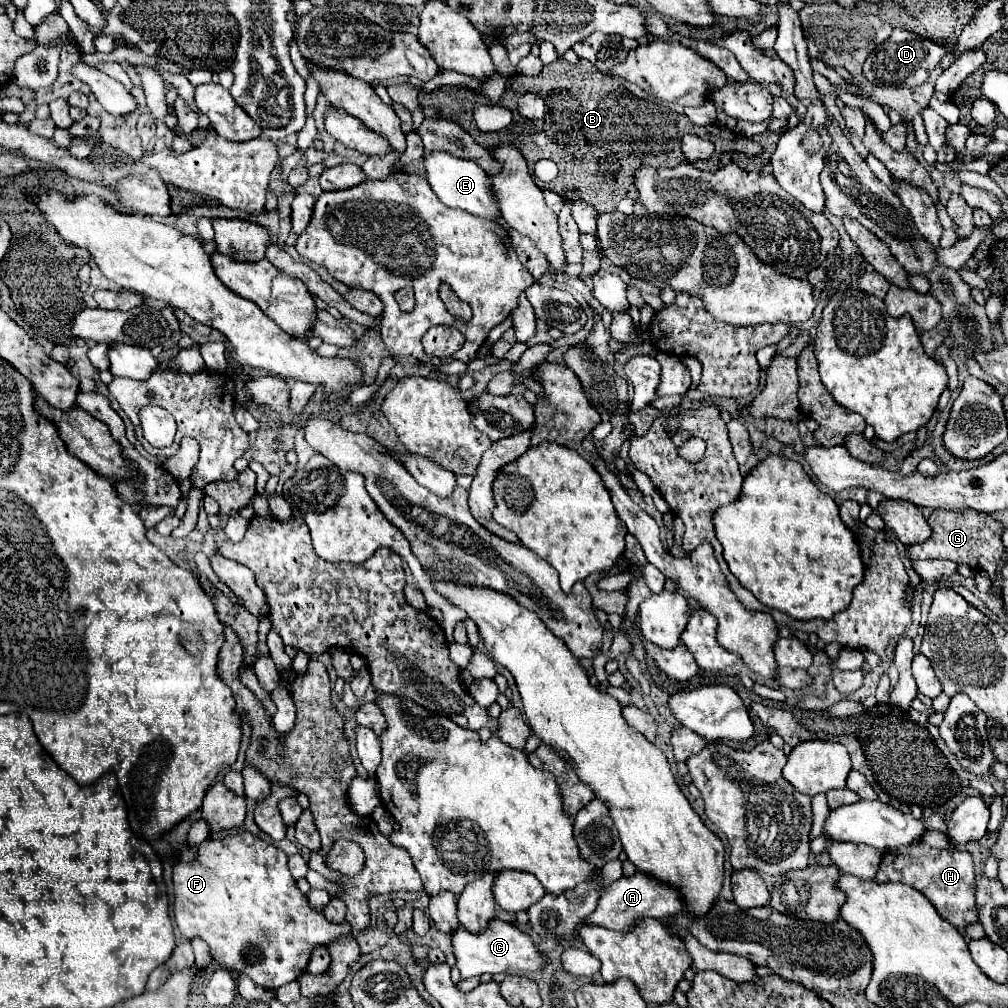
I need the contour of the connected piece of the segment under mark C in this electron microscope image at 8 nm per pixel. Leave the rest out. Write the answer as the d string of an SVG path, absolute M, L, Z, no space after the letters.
M498 918L490 920L488 928L480 934L466 932L466 928L458 928L456 932L452 932L452 950L462 978L496 974L496 972L506 972L506 974L520 974L528 970L534 972L546 964L546 958L540 956L540 952L534 948L528 934L520 932L514 924Z

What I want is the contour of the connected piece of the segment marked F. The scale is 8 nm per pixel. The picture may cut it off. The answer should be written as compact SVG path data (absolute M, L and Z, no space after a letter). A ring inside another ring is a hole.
M250 832L234 834L224 840L208 838L198 848L182 848L178 864L174 866L174 896L174 920L180 934L188 940L196 936L206 940L213 960L221 967L214 970L210 982L204 988L204 996L214 1006L228 1006L236 998L238 990L234 972L248 974L262 988L280 988L292 980L298 980L298 976L306 970L312 946L318 942L330 944L350 932L346 922L330 924L322 912L312 910L306 896L300 894L294 878L288 872L288 856L262 838L252 836ZM251 951L260 958L248 960Z

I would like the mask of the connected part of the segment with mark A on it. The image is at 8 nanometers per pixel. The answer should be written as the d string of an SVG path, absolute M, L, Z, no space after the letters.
M636 870L632 876L622 876L620 880L612 882L600 896L598 908L584 920L584 924L604 926L608 930L630 930L638 918L658 918L664 920L666 916L674 916L684 910L682 904L682 892L674 890L670 884L662 884L660 880L654 880L652 876L646 876L644 872Z

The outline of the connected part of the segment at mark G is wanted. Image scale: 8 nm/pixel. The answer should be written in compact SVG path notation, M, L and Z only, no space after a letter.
M934 510L932 516L928 518L928 524L932 526L932 536L922 542L922 544L914 544L908 548L908 558L910 560L926 560L926 558L944 558L944 560L952 560L958 564L968 564L974 570L982 568L986 570L992 578L996 578L996 572L1000 568L1000 560L1004 553L1004 545L1000 536L1003 533L1003 527L1000 522L996 522L990 514L982 514L982 512L950 512L950 510Z

